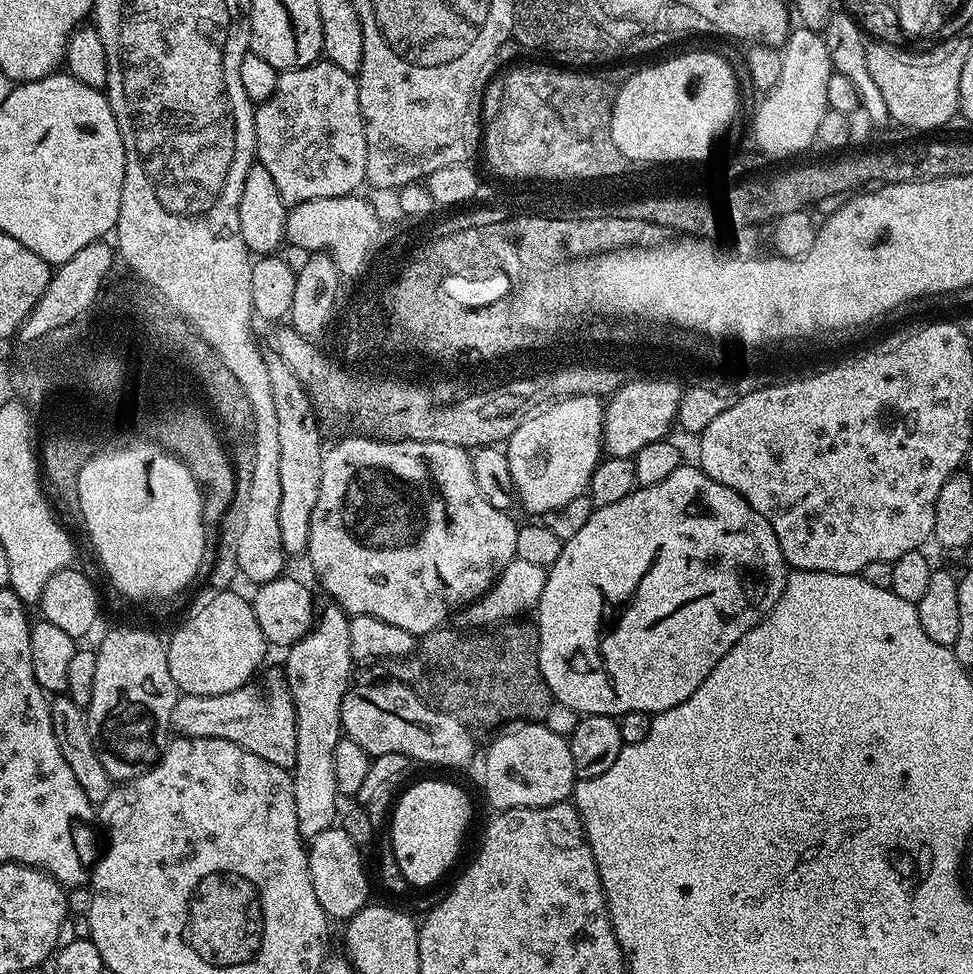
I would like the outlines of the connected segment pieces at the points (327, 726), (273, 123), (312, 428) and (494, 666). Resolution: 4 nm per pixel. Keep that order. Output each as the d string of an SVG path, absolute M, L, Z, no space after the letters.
M334 602L329 608L319 609L313 626L296 644L287 649L288 661L282 664L285 680L288 681L288 693L292 696L292 705L296 711L296 765L290 769L294 786L294 810L298 813L298 830L305 841L311 842L322 830L333 827L338 820L336 800L338 793L334 782L334 746L342 738L340 726L340 707L342 698L348 693L352 676L352 651L350 650L350 617Z
M321 58L310 66L290 68L280 72L278 86L270 99L255 109L256 113L256 160L266 171L274 177L274 183L278 185L278 194L282 194L282 202L285 206L310 202L314 198L334 198L335 196L350 196L357 191L359 184L365 183L366 174L366 134L364 133L364 119L358 106L358 86L356 76L353 73L334 66L327 58Z
M311 399L302 408L304 408L304 420L302 422L296 422L296 426L290 422L290 428L278 428L278 443L281 446L281 459L278 465L278 470L281 471L281 501L278 508L278 526L281 527L284 553L289 557L298 554L303 555L308 549L310 516L318 500L318 486L321 485L321 462L324 453L324 445L322 446L320 442L316 422L316 410Z
M524 622L497 623L470 632L436 628L419 637L416 649L395 665L395 679L419 700L458 718L476 734L513 722L547 721L554 701L540 669L540 629L535 623L520 623Z

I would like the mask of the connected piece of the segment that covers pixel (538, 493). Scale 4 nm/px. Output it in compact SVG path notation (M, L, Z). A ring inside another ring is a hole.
M569 396L568 399L555 401L535 415L527 417L522 426L514 430L514 434L506 442L506 451L519 507L524 507L528 512L543 514L565 507L574 498L587 493L590 478L602 459L604 405L605 401L599 396Z

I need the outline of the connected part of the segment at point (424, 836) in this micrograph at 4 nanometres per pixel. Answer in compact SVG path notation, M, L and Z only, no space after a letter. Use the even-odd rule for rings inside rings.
M420 780L400 796L392 812L390 839L398 870L413 888L428 888L448 872L464 844L464 831L472 820L472 804L456 784L448 780Z

